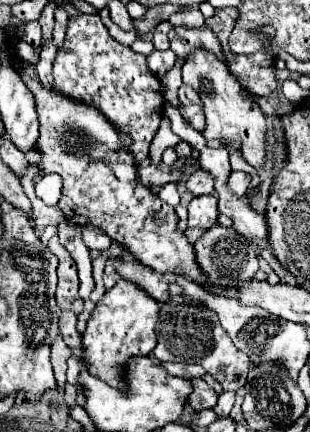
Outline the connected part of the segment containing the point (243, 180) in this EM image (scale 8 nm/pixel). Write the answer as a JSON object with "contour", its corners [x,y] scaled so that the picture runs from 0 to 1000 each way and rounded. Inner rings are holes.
{"contour":[[[748,398],[735,431],[742,431],[742,444],[755,444],[755,449],[768,449],[768,458],[781,458],[794,449],[800,431],[806,431],[806,403],[794,403],[794,398]]]}

